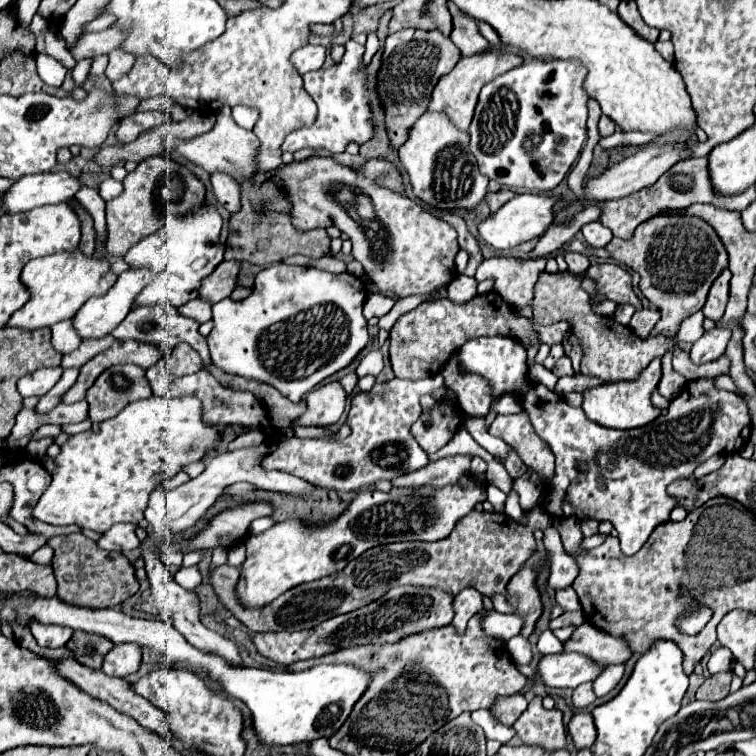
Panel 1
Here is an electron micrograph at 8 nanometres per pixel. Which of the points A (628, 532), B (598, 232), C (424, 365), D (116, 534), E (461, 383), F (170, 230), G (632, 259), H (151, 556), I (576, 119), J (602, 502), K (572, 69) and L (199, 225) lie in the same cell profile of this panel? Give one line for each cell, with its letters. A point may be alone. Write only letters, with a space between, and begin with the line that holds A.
A J
B
C
D
E
F L
G
H
I K

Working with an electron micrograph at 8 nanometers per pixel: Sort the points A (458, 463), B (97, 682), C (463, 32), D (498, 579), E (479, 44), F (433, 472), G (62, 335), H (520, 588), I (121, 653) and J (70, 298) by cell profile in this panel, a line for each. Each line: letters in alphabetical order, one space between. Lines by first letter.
A F
B
C E
D
G
H
I
J

